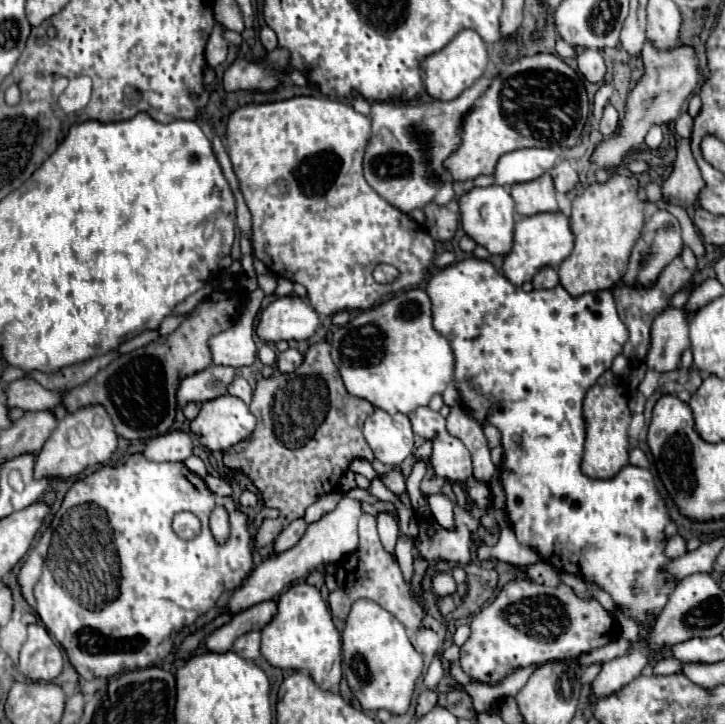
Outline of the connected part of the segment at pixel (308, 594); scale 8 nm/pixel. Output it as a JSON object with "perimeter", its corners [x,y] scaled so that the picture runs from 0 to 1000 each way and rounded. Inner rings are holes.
{"perimeter":[[[408,804],[383,826],[383,848],[361,870],[361,906],[381,923],[425,925],[444,953],[463,953],[472,936],[472,884],[441,815]]]}

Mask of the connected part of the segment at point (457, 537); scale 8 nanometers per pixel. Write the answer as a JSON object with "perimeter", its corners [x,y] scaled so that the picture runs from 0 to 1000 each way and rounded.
{"perimeter":[[[634,699],[626,702],[626,713],[629,713],[629,729],[623,735],[618,735],[618,732],[610,732],[607,727],[601,727],[599,746],[593,746],[585,738],[585,729],[579,727],[579,751],[574,754],[577,771],[571,771],[574,796],[571,796],[568,812],[579,809],[588,782],[601,773],[615,773],[615,776],[637,779],[637,782],[651,776],[648,757],[651,757],[651,746],[657,740],[659,721]]]}

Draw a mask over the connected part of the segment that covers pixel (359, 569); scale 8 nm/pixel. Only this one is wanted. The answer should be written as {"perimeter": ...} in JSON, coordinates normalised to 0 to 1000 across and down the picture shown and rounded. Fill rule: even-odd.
{"perimeter":[[[502,710],[497,715],[497,754],[494,760],[488,760],[483,768],[474,768],[466,776],[463,785],[463,804],[466,804],[466,815],[455,818],[452,823],[452,834],[461,845],[461,851],[466,851],[469,856],[477,854],[477,848],[483,845],[486,831],[505,826],[513,829],[519,834],[524,834],[527,840],[532,840],[541,851],[546,851],[560,870],[574,870],[579,865],[579,856],[585,851],[582,837],[577,834],[577,829],[571,823],[566,823],[566,809],[554,801],[554,790],[549,785],[549,779],[543,776],[543,768],[538,768],[527,751],[524,751],[524,740],[519,732],[519,715],[510,710]]]}

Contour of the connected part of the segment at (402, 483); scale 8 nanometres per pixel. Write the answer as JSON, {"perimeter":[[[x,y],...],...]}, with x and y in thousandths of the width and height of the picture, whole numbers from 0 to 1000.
{"perimeter":[[[543,646],[543,649],[532,652],[532,655],[521,655],[521,663],[527,663],[530,671],[538,680],[543,680],[546,685],[560,682],[560,657],[557,657],[557,652],[552,646]]]}

